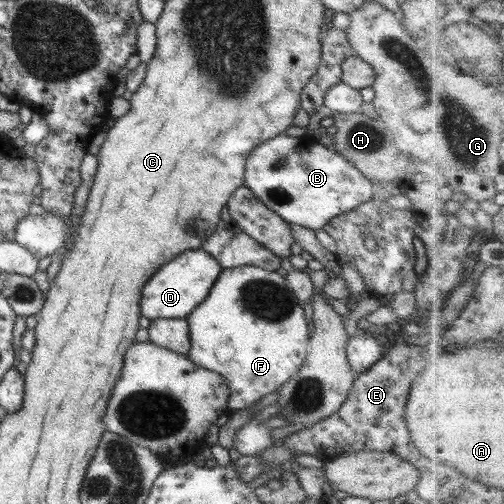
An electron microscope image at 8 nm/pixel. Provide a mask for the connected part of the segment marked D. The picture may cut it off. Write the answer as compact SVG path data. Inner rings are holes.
M202 249L180 252L177 258L158 268L157 272L143 284L139 314L149 321L165 318L184 319L197 304L205 300L221 270L219 263Z

